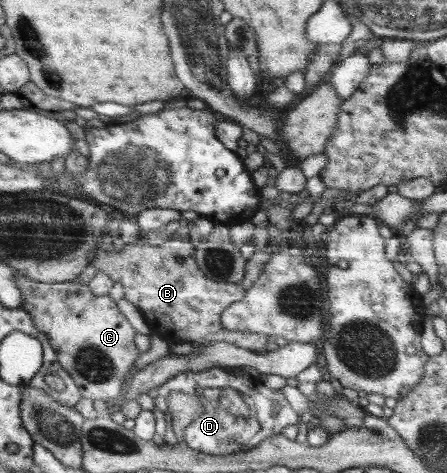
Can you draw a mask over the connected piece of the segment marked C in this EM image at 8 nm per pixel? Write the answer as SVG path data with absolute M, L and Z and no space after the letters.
M20 274L19 285L27 296L22 309L32 315L36 328L50 339L51 345L59 353L59 361L64 369L74 377L75 383L83 391L83 397L108 402L123 395L126 377L131 374L132 367L136 365L142 351L136 345L138 329L132 327L132 323L120 311L117 301L109 294L96 295L86 279L84 281L42 283Z

